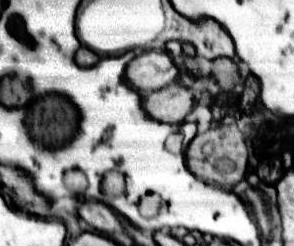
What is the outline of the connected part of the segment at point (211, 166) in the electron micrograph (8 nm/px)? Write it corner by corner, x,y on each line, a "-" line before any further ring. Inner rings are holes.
215,124
207,132
197,134
193,138
191,146
187,148
189,170
195,176
203,178
205,182
213,182
223,188
231,188
243,180
243,176
247,172
247,162
249,162
249,148
245,144
245,136
237,128
237,124
-
237,144
239,144
239,148
237,148

